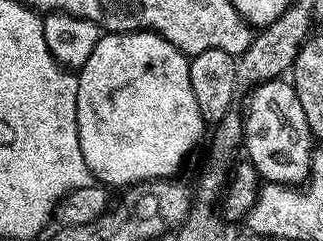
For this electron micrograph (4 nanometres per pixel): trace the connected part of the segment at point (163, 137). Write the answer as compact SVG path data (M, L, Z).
M105 33L95 43L95 49L87 63L83 64L77 78L77 126L79 127L79 147L83 151L83 159L87 159L90 174L100 184L106 187L121 185L128 187L141 181L159 180L161 178L176 178L181 164L189 157L189 152L201 141L201 136L206 136L207 123L199 115L199 107L195 103L195 95L191 92L191 75L189 74L190 58L179 52L167 39L158 33Z

